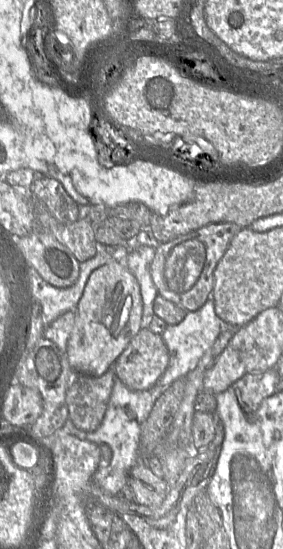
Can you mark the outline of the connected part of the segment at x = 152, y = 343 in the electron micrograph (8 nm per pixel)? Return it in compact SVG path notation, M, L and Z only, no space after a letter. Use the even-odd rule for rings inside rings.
M141 328L116 359L113 371L132 390L151 388L166 370L169 353L160 334Z

